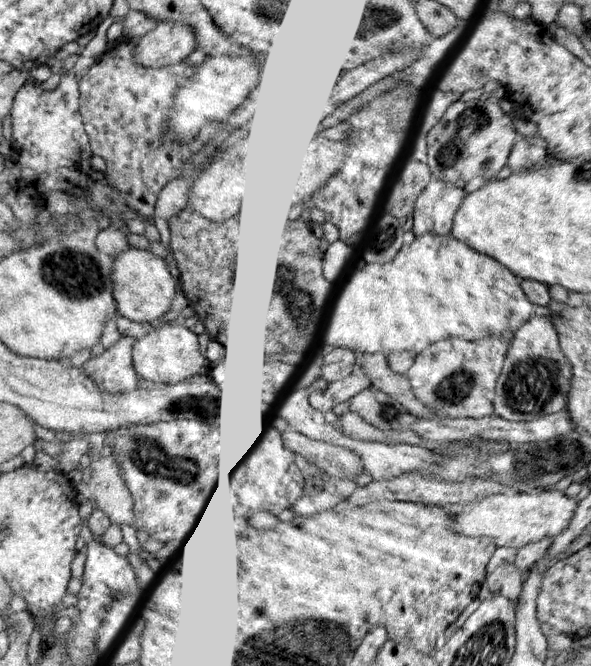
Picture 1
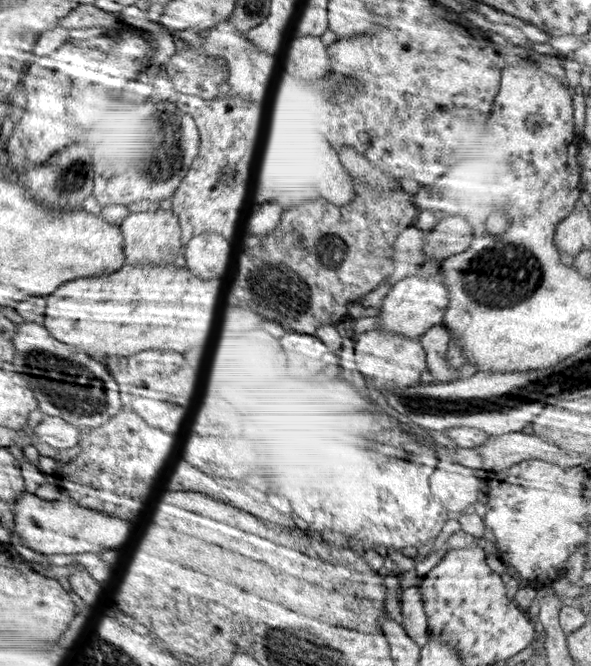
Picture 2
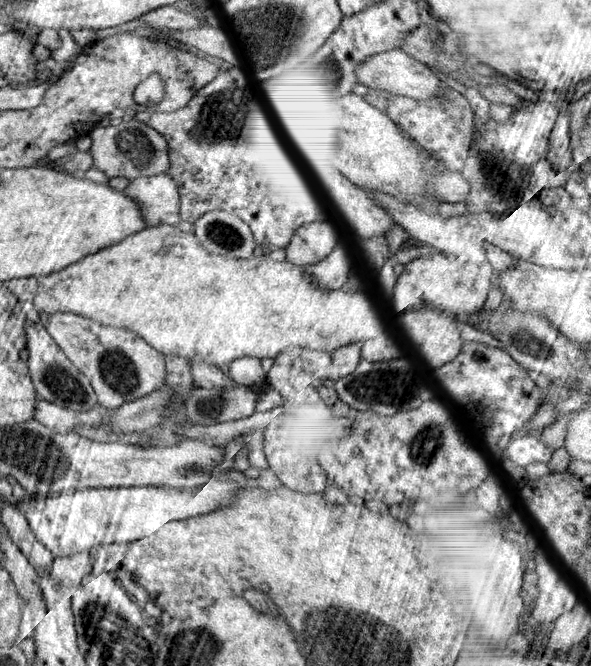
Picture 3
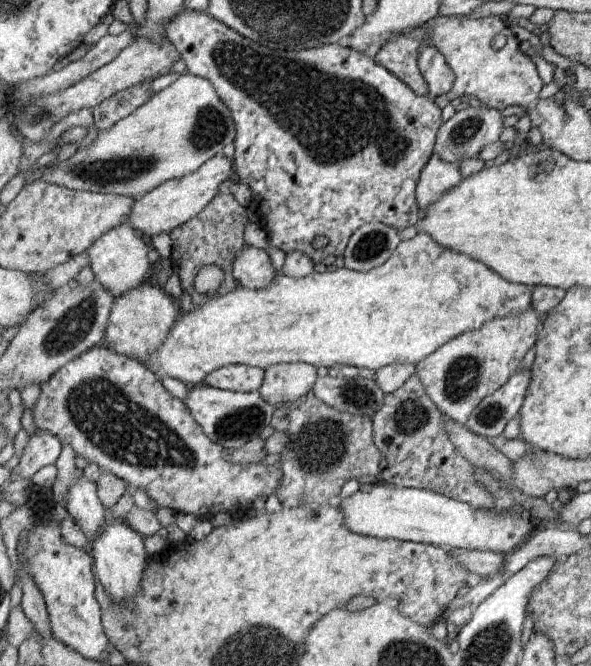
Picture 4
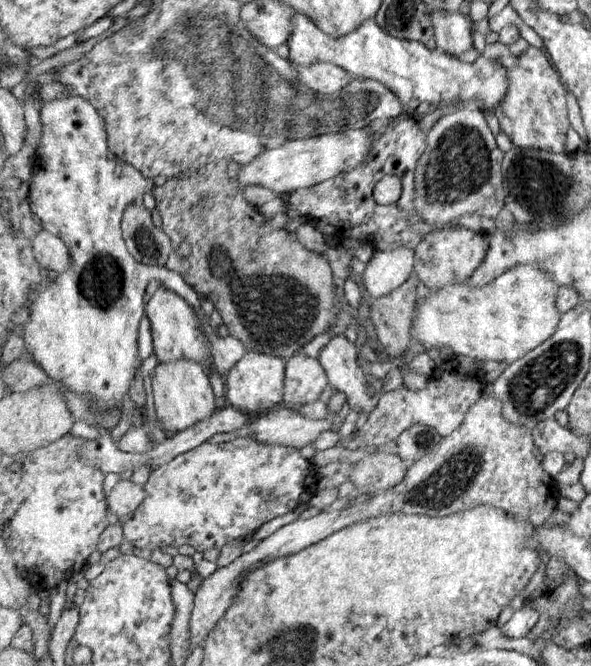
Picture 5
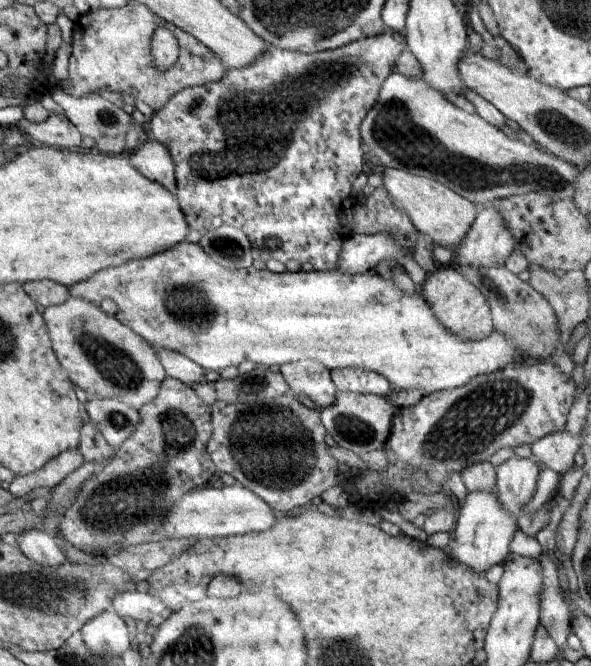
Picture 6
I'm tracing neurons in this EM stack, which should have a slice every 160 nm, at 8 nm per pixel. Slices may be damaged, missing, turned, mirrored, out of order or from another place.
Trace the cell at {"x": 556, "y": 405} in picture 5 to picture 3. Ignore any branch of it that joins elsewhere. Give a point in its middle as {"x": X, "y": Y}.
{"x": 58, "y": 380}

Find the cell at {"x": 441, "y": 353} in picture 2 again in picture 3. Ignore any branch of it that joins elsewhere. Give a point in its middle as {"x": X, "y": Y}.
{"x": 440, "y": 452}

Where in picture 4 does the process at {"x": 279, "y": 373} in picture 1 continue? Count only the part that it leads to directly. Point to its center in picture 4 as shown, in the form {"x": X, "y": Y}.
{"x": 243, "y": 378}

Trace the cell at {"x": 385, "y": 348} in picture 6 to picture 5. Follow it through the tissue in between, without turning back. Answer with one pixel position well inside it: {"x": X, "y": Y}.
{"x": 517, "y": 313}

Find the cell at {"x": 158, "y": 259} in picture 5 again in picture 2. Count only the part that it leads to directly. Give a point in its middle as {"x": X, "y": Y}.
{"x": 450, "y": 237}

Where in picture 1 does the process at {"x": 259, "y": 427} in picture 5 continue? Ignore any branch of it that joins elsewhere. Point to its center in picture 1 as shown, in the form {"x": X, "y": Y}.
{"x": 322, "y": 400}

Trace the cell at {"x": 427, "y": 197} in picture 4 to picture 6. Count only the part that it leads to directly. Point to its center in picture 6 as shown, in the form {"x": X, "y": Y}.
{"x": 152, "y": 159}

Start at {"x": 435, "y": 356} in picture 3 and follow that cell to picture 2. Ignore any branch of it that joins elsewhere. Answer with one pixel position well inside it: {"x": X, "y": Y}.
{"x": 389, "y": 360}

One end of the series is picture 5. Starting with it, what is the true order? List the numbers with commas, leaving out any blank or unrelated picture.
5, 2, 1, 3, 4, 6

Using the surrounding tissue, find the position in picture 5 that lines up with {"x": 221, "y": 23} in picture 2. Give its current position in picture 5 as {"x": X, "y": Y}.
{"x": 427, "y": 31}

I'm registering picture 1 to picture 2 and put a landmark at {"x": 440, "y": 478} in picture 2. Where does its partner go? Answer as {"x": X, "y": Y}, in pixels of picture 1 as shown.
{"x": 128, "y": 483}

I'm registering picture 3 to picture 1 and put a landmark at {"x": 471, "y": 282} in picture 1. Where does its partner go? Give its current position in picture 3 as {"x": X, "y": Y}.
{"x": 93, "y": 278}

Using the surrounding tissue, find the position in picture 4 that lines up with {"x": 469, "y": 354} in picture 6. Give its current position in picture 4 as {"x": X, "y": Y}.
{"x": 121, "y": 354}

